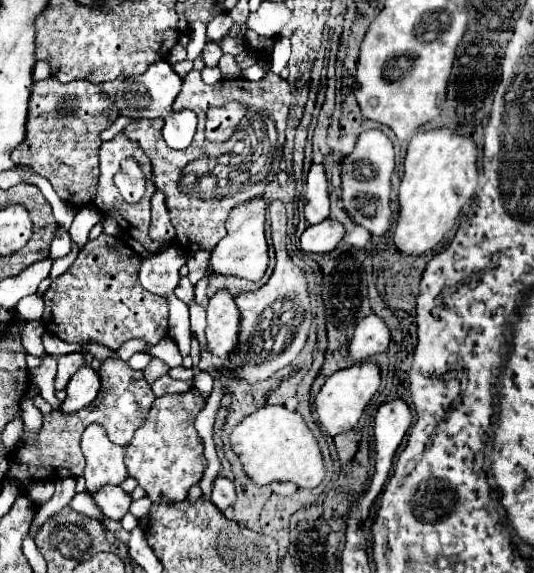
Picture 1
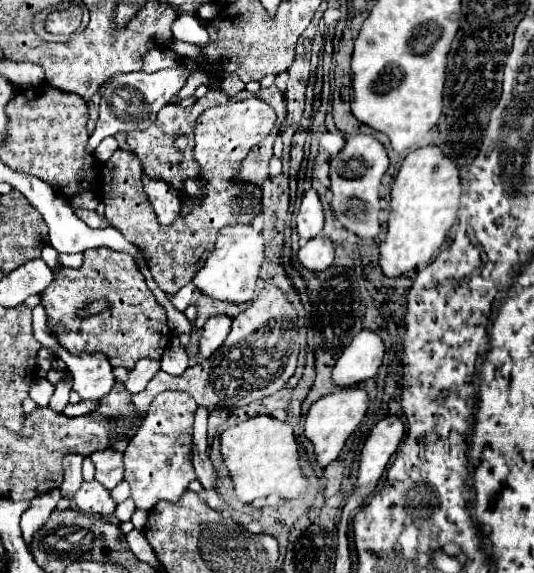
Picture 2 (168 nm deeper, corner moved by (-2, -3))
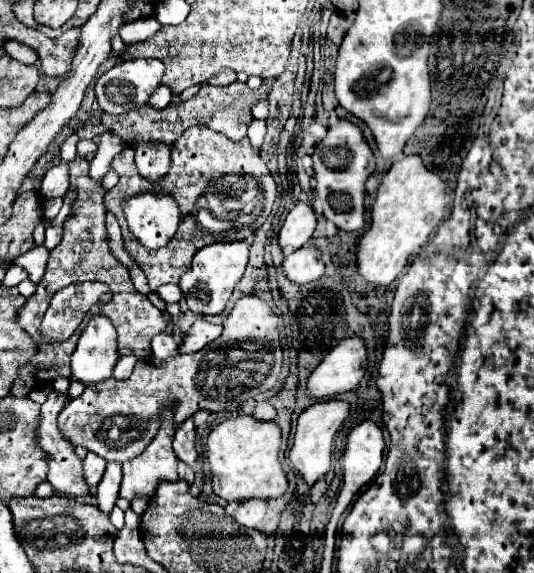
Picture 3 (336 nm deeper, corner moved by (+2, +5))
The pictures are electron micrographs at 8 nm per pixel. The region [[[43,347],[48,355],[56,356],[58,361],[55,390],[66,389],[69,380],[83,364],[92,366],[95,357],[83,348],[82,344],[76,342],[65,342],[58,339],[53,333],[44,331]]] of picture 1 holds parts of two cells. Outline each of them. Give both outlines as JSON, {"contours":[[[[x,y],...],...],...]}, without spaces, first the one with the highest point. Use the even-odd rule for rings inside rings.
{"contours":[[[[44,331],[43,333],[43,347],[47,351],[48,355],[54,355],[56,357],[67,355],[68,353],[81,353],[84,356],[86,364],[92,366],[95,361],[95,357],[89,351],[83,348],[82,344],[76,342],[65,342],[58,339],[53,333]]],[[[68,353],[67,355],[58,356],[56,358],[58,361],[56,377],[55,377],[55,390],[66,389],[69,380],[76,373],[76,371],[81,367],[81,365],[86,364],[84,356],[81,353]]]]}

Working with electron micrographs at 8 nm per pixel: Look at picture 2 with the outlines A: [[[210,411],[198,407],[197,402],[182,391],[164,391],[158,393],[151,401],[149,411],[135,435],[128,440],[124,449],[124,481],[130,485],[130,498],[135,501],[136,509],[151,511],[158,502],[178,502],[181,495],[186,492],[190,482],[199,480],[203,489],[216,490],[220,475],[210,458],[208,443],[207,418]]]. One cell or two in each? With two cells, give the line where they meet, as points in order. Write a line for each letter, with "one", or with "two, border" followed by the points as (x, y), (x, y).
A: two, border (198, 407), (193, 416), (190, 455), (196, 479)

